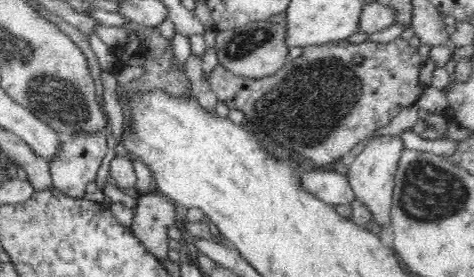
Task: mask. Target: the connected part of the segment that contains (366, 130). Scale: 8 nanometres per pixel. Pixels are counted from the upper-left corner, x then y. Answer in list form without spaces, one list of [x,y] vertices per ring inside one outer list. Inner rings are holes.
[[[398,37],[393,41],[385,43],[376,43],[373,41],[364,41],[362,43],[350,43],[348,39],[342,39],[339,41],[332,41],[330,43],[324,43],[321,45],[306,45],[303,47],[302,54],[294,60],[288,60],[278,72],[266,76],[264,78],[252,79],[236,76],[228,72],[221,65],[216,66],[208,76],[208,82],[210,83],[211,92],[215,94],[215,97],[220,101],[224,102],[228,108],[236,108],[240,110],[246,118],[244,120],[250,120],[252,124],[251,128],[254,128],[262,136],[269,136],[272,140],[276,140],[277,144],[284,146],[286,150],[294,152],[296,156],[304,156],[310,160],[313,168],[325,169],[334,162],[334,160],[341,160],[344,154],[348,154],[356,144],[360,141],[364,141],[367,136],[374,134],[375,130],[380,130],[383,126],[389,125],[404,110],[406,106],[414,104],[418,97],[422,94],[425,89],[423,82],[418,81],[418,74],[420,74],[420,68],[423,63],[420,61],[420,54],[417,52],[416,47],[410,46],[408,41]],[[355,55],[360,55],[364,58],[361,66],[355,66],[352,63],[352,58]]]

